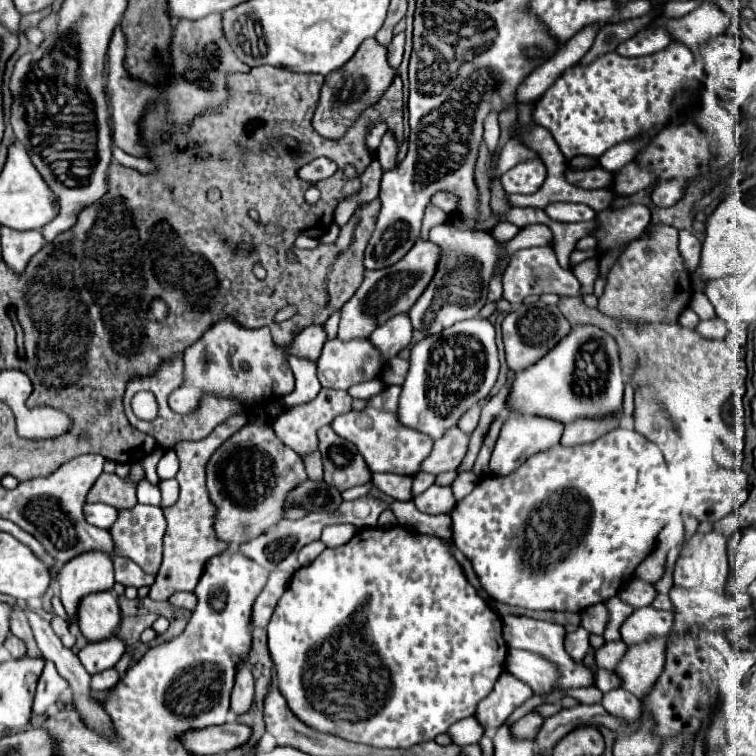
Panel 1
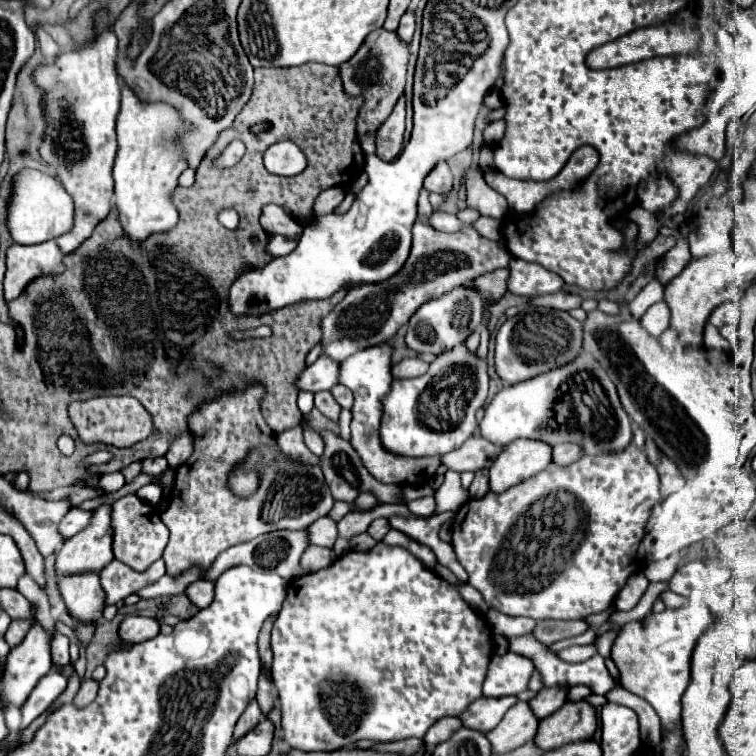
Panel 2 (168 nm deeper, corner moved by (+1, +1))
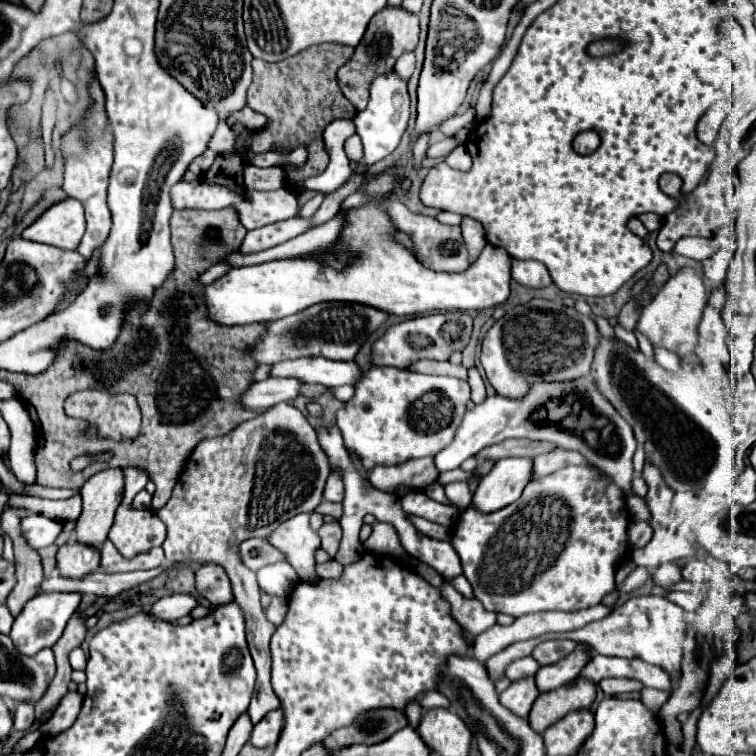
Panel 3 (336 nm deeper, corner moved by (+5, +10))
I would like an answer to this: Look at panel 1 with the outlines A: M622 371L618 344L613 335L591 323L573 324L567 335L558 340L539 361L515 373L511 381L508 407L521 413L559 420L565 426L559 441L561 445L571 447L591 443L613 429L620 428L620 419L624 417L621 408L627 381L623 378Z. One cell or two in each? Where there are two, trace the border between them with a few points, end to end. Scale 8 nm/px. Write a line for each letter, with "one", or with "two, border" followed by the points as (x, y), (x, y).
A: two, border (620, 410), (618, 409), (613, 413), (602, 416), (580, 416), (574, 418), (565, 426)

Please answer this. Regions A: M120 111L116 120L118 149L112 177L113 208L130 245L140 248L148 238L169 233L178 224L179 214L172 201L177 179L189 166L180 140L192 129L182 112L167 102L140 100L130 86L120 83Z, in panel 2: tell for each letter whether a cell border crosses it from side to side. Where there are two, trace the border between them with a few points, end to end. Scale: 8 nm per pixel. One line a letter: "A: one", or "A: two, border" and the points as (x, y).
A: one

